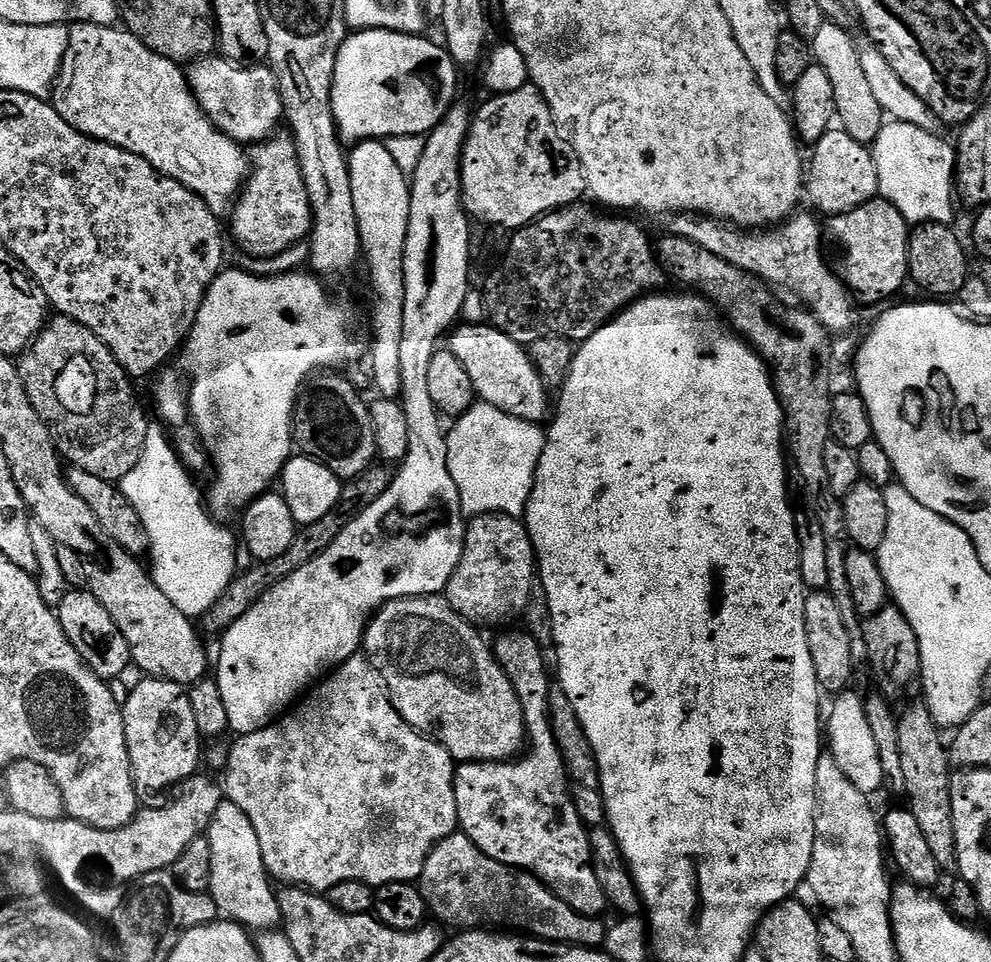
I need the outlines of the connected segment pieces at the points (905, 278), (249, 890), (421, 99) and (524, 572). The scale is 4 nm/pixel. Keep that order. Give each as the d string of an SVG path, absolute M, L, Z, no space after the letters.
M877 198L849 212L827 217L822 240L830 253L832 271L861 305L880 304L909 283L908 238L910 225L889 200Z
M227 798L221 799L218 810L214 810L214 818L206 835L210 850L214 853L214 866L210 870L207 893L214 898L217 913L224 918L231 917L232 904L240 904L238 920L245 929L256 934L277 929L283 923L281 907L276 898L277 889L262 862L258 830L254 830L250 818L246 818L246 813L240 807L234 806L234 802Z
M386 28L356 30L338 50L332 83L332 109L340 139L344 142L363 140L387 141L394 136L427 137L452 109L456 96L458 69L443 43L427 40L427 35Z
M492 513L473 517L465 527L462 558L444 591L445 600L464 620L477 626L496 624L527 611L530 592L536 579L536 546L531 531L519 517Z

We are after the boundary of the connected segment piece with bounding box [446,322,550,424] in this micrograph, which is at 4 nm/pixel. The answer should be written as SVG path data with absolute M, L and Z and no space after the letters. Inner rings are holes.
M464 322L451 329L446 348L454 354L454 358L458 358L458 362L462 362L466 374L470 374L470 382L474 382L477 397L492 407L489 409L505 416L522 418L531 424L540 424L549 419L550 389L538 374L525 345L514 342L514 338L502 334L487 322Z

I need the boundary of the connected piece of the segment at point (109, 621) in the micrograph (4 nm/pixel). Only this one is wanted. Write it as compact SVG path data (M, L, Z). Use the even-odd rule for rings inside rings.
M70 590L62 598L58 606L60 625L70 638L74 650L84 659L88 669L101 680L109 682L116 677L123 677L132 664L130 646L126 646L126 638L122 638L122 630L114 626L114 618L106 614L106 606L94 598L88 590Z

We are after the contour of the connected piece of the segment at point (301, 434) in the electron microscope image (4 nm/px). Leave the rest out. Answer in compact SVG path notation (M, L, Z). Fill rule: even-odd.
M328 370L316 374L305 383L296 400L292 430L299 451L322 462L342 482L356 479L377 459L374 430L368 413L369 401L356 393L356 388L344 377Z

